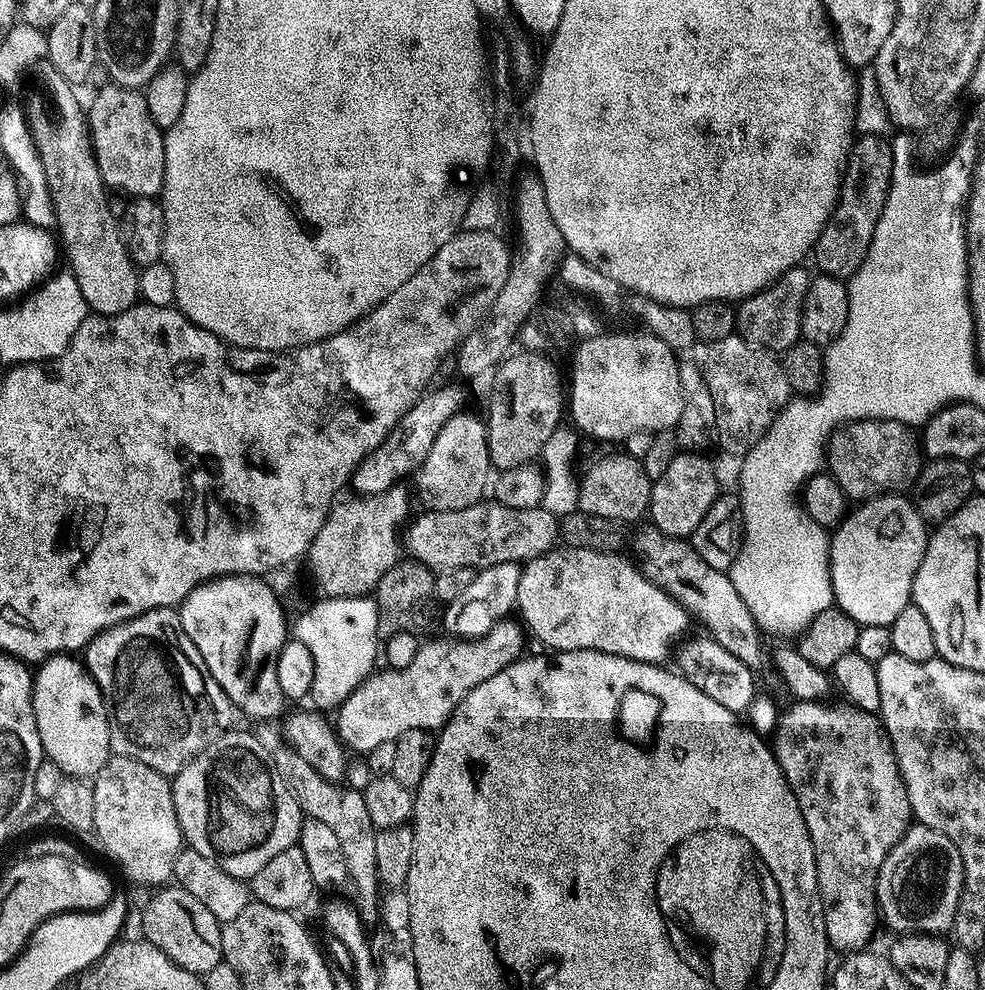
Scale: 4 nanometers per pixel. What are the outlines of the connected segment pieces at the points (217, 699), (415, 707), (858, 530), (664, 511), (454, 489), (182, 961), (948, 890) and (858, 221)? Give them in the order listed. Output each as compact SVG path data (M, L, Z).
M175 607L155 608L123 624L100 632L83 649L82 660L94 678L108 711L110 749L117 756L146 762L163 776L172 778L190 763L203 748L233 727L232 699L218 686L214 674L202 662L198 646L186 638Z
M512 618L496 623L479 640L448 642L432 640L421 643L414 662L405 668L373 671L354 689L335 713L334 729L340 743L353 753L366 754L381 742L397 740L406 730L439 730L448 723L452 712L486 678L521 659L523 627Z
M904 494L873 496L871 500L863 501L853 508L856 509L853 512L851 509L844 519L835 525L830 536L828 565L832 575L834 604L861 626L891 626L894 618L898 618L898 614L902 614L902 610L906 610L911 601L914 578L926 554L930 528L916 509L915 503Z
M700 450L677 451L666 474L662 474L662 478L655 480L652 485L651 523L667 536L691 537L698 522L706 518L706 510L710 510L716 497L721 495L722 488L716 477L716 468L703 454Z
M461 410L456 412L438 430L438 438L434 438L434 446L425 454L419 465L420 474L416 484L420 490L420 500L425 509L434 512L449 512L450 510L466 510L466 506L474 506L485 499L484 487L490 484L490 465L488 462L488 425L483 419L480 420L472 412Z
M164 886L153 895L152 901L142 913L143 939L161 948L176 964L195 972L206 974L224 960L222 950L222 924L194 894L179 886Z
M913 823L888 852L884 865L876 875L876 887L880 890L888 887L889 894L896 899L896 908L900 911L901 918L908 923L907 931L909 933L925 936L940 936L951 933L956 922L960 899L964 894L962 854L958 850L958 846L954 846L954 842L950 842L950 838L946 838L946 834L933 828L927 828L922 823Z
M878 134L863 135L853 143L850 150L835 210L812 251L812 258L815 258L820 268L818 270L825 276L851 279L869 252L873 232L884 209L892 181L892 144L884 138Z

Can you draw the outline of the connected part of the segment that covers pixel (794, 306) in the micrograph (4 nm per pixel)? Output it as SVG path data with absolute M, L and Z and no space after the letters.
M797 266L786 270L767 288L739 301L736 308L736 326L739 335L777 354L783 354L800 343L804 303L813 279L813 273L808 273L804 266Z

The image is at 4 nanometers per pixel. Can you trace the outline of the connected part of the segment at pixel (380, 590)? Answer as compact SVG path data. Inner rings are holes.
M401 558L376 584L374 599L378 610L378 630L381 637L394 634L414 634L423 637L432 627L437 627L442 608L436 599L436 577L431 568L418 560Z

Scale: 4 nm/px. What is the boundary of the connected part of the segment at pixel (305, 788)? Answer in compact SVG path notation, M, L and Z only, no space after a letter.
M264 722L259 725L260 729L255 729L255 736L260 739L262 746L268 751L268 756L274 762L278 774L288 784L288 788L296 795L296 800L300 803L301 813L305 817L326 822L330 830L334 830L334 835L338 837L338 842L342 842L344 857L348 862L349 877L364 892L372 892L378 888L378 879L375 864L375 836L377 829L373 828L370 822L370 814L366 814L366 802L363 791L350 788L344 790L337 783L322 778L302 754L298 754L292 745L288 743L285 733L280 732L271 723Z

